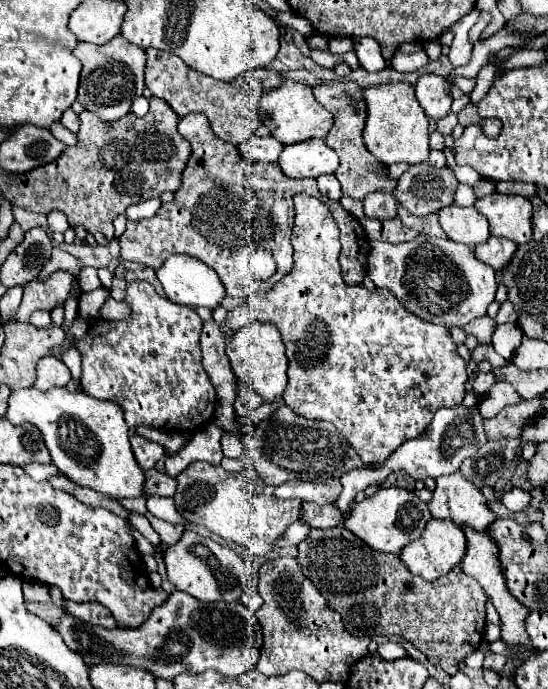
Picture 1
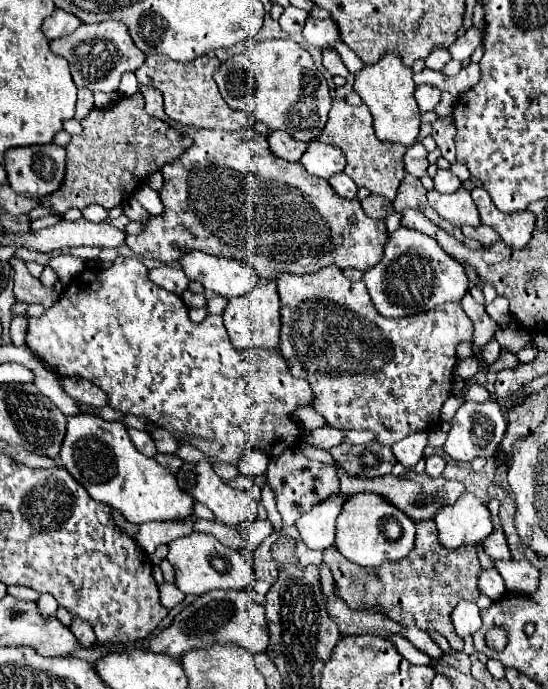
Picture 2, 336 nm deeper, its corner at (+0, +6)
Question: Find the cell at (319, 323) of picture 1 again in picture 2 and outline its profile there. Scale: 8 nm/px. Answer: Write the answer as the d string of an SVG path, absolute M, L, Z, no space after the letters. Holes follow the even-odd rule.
M322 268L316 274L282 274L280 278L276 278L278 282L278 294L280 294L280 302L282 302L282 332L280 332L280 354L288 360L290 364L290 372L296 378L308 380L310 388L316 392L316 404L312 404L312 408L322 414L330 426L340 428L340 430L370 430L378 436L380 444L388 444L394 446L398 440L418 432L418 430L426 430L432 428L434 424L440 422L440 408L446 402L446 398L450 396L452 390L452 378L454 378L454 366L456 366L456 346L460 342L472 342L472 332L474 326L470 322L470 318L464 314L460 302L446 302L442 306L436 306L434 310L428 312L420 312L414 316L406 316L406 318L386 318L380 316L376 312L376 308L372 308L372 300L368 296L368 290L364 288L362 282L352 282L348 278L344 278L340 268Z

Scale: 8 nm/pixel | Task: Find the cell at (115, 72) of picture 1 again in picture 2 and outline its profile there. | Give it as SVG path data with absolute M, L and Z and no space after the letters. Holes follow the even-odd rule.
M106 20L100 24L80 24L72 34L52 40L50 50L68 60L76 86L86 86L92 92L114 92L120 84L120 76L128 70L138 70L146 58L144 52L134 46L126 26L116 20Z

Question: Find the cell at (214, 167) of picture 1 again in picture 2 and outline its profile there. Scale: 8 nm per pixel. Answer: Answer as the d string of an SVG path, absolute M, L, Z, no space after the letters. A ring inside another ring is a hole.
M140 86L140 94L146 100L144 110L150 116L164 120L176 130L192 136L194 144L180 158L176 158L176 162L170 162L160 170L164 176L160 198L166 210L160 216L150 216L142 234L126 238L126 244L138 256L156 258L168 264L180 260L188 250L202 250L214 256L244 260L256 268L260 278L276 278L280 272L312 274L324 266L336 266L340 270L352 266L364 272L382 260L384 244L390 238L384 220L380 222L368 218L358 200L340 198L326 180L310 176L300 162L286 162L276 158L268 148L266 134L258 134L252 128L226 132L182 126L166 116L162 96L156 92L156 88Z

